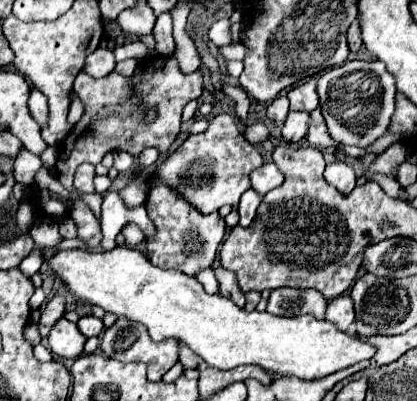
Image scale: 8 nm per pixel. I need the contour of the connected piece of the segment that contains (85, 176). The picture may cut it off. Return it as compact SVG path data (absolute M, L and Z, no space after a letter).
M91 163L79 165L77 173L75 173L75 189L83 191L83 193L95 193L93 177L95 177L95 167Z

